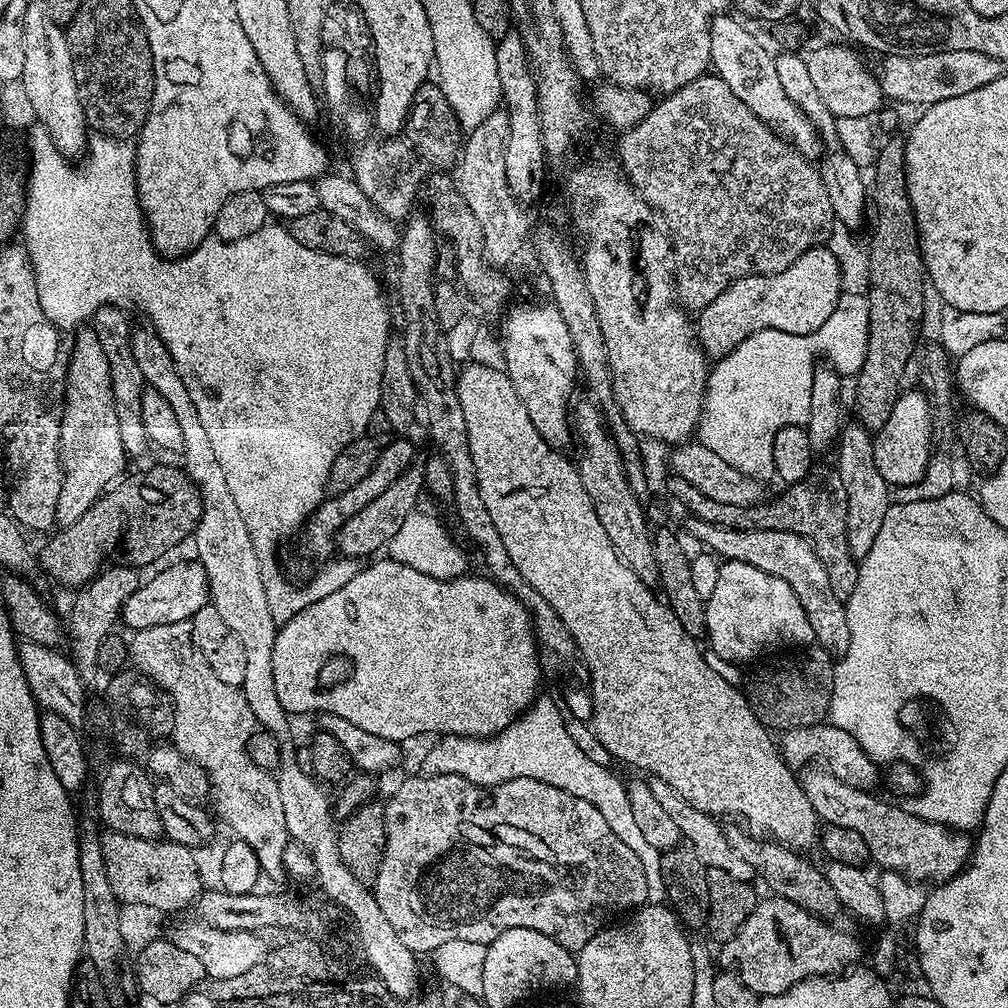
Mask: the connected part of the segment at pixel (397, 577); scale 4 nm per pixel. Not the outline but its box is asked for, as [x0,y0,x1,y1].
[274,558,542,742]

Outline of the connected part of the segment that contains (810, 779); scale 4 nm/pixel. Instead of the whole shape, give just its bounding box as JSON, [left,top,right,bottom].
[802,771,974,882]

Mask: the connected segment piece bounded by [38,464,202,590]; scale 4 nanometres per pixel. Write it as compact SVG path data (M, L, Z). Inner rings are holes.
M156 464L145 472L125 475L119 482L113 483L103 496L95 500L72 524L61 527L60 533L45 546L39 549L38 564L44 568L60 584L71 590L79 590L87 586L105 567L108 555L120 544L119 559L129 566L152 564L160 560L171 548L176 548L184 539L191 537L198 526L198 518L202 516L202 498L198 486L186 473L183 467L171 468L168 464Z

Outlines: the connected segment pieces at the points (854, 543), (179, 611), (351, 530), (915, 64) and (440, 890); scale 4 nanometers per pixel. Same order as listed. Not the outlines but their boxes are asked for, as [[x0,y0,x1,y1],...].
[[834,422,890,558],[122,558,209,630],[335,467,424,558],[878,50,1006,106],[374,774,649,954]]

